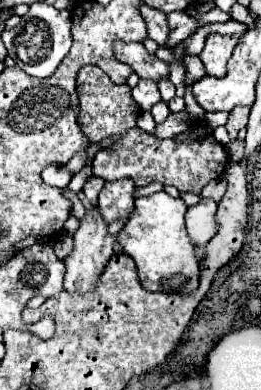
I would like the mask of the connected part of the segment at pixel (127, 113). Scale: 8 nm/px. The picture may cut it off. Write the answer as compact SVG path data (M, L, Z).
M85 65L77 73L77 95L79 95L79 127L87 135L89 143L99 143L111 135L121 137L123 131L129 127L135 127L135 121L139 117L139 105L131 97L129 85L115 85L99 67Z

